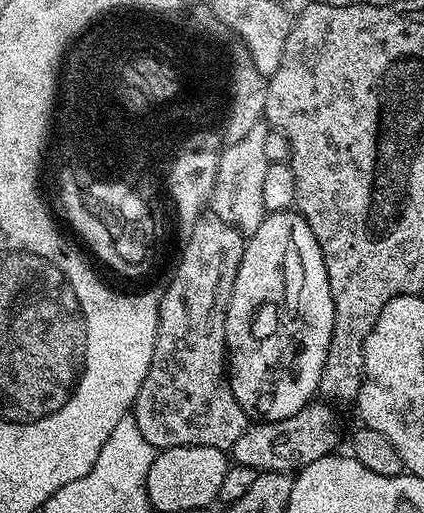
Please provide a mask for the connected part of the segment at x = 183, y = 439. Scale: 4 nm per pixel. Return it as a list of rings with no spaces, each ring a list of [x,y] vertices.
[[[207,214],[196,222],[183,245],[179,265],[171,281],[166,281],[163,297],[159,299],[159,325],[153,358],[145,382],[141,382],[141,390],[135,399],[133,415],[145,442],[149,442],[156,450],[177,446],[213,446],[230,450],[249,427],[249,418],[245,410],[241,410],[237,398],[233,398],[233,390],[225,375],[227,307],[233,294],[237,270],[241,266],[245,236],[220,217]]]

